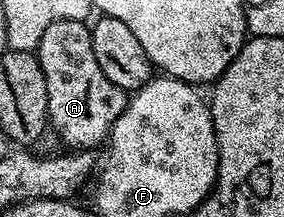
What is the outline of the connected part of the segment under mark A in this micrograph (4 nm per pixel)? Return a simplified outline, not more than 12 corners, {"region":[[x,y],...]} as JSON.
{"region":[[56,20],[36,51],[49,129],[78,152],[109,139],[127,91],[86,22]]}

